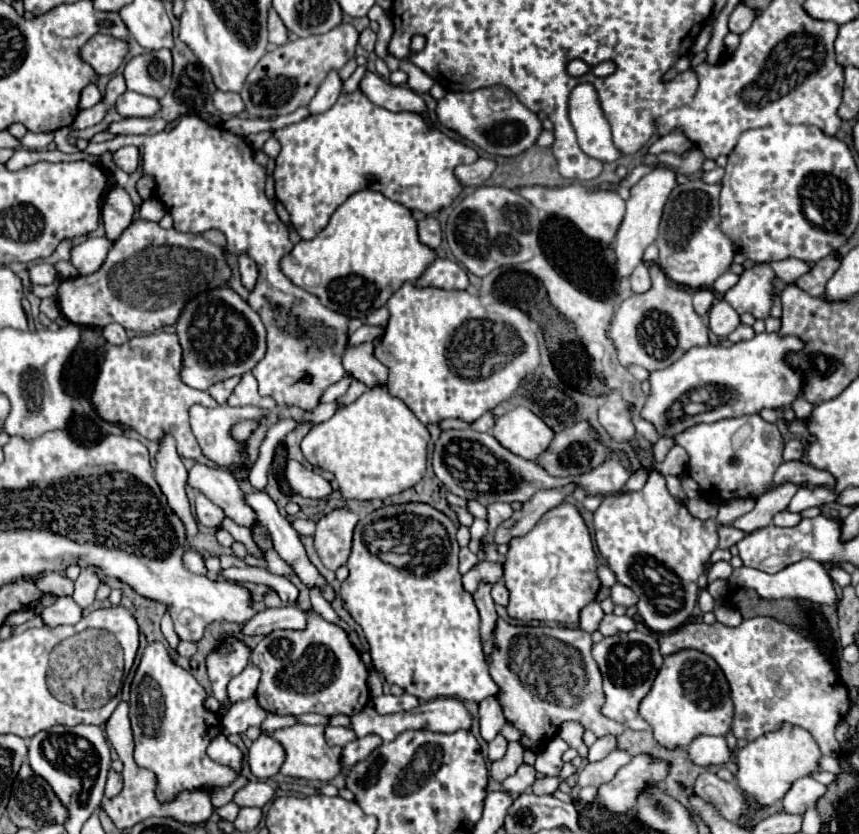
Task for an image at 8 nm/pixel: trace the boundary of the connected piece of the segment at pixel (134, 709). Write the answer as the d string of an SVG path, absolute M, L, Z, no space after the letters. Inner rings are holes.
M151 642L139 662L131 684L129 718L135 740L135 762L155 774L155 798L171 802L185 790L221 790L233 784L235 772L215 764L207 756L207 746L221 734L221 720L205 708L207 692L197 680L177 666L161 642Z

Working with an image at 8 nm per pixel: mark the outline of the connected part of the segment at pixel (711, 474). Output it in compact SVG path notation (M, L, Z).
M759 414L727 418L727 420L719 420L713 424L689 426L687 430L675 436L675 442L683 446L689 454L687 474L699 484L703 496L717 500L717 502L727 502L729 498L759 498L761 494L765 494L767 488L771 486L771 474L777 468L777 460L781 460L781 454L783 454L783 438L777 426L765 422Z

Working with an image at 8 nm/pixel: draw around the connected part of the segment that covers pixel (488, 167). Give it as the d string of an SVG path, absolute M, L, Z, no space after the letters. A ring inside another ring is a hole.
M479 158L473 164L463 164L455 168L455 176L463 186L483 186L485 180L493 174L497 162L491 158Z

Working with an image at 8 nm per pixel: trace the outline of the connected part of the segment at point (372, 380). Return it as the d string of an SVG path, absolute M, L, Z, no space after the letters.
M365 342L357 348L347 346L347 350L343 354L343 366L357 380L363 380L363 384L369 388L375 388L375 386L385 388L387 386L389 368L373 356L373 344L371 342Z

